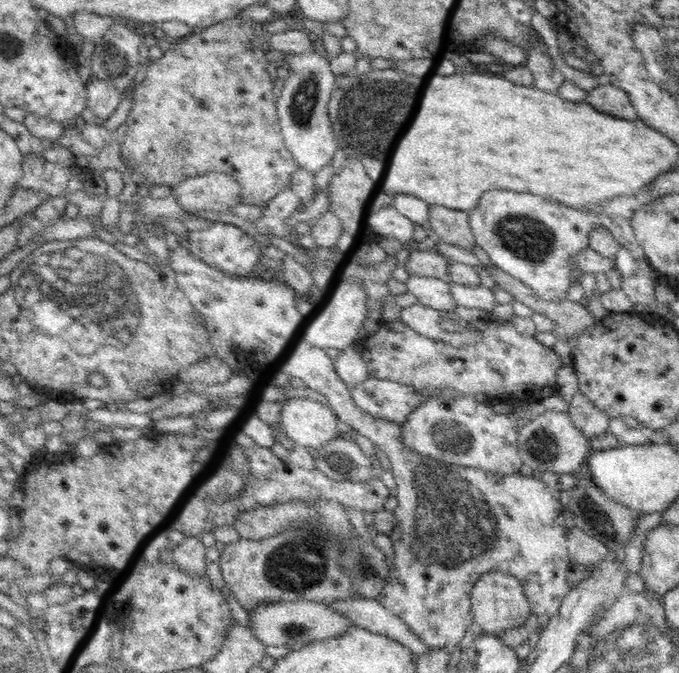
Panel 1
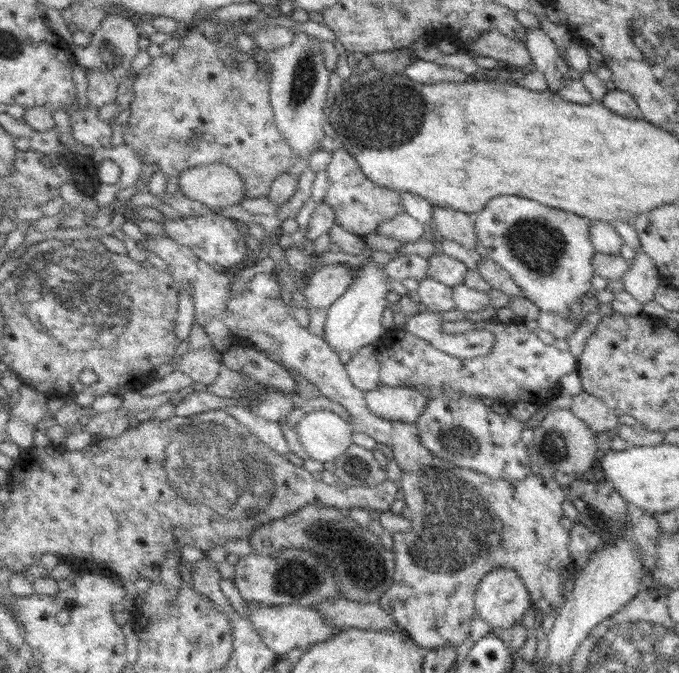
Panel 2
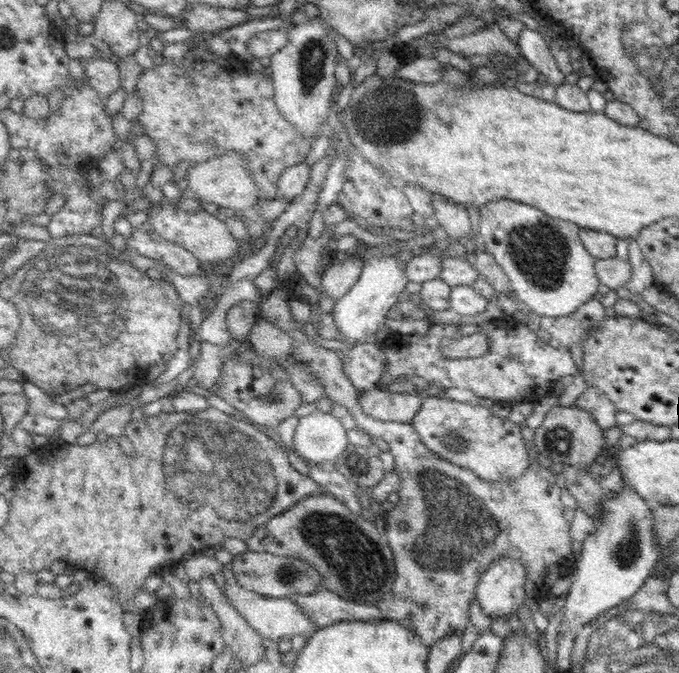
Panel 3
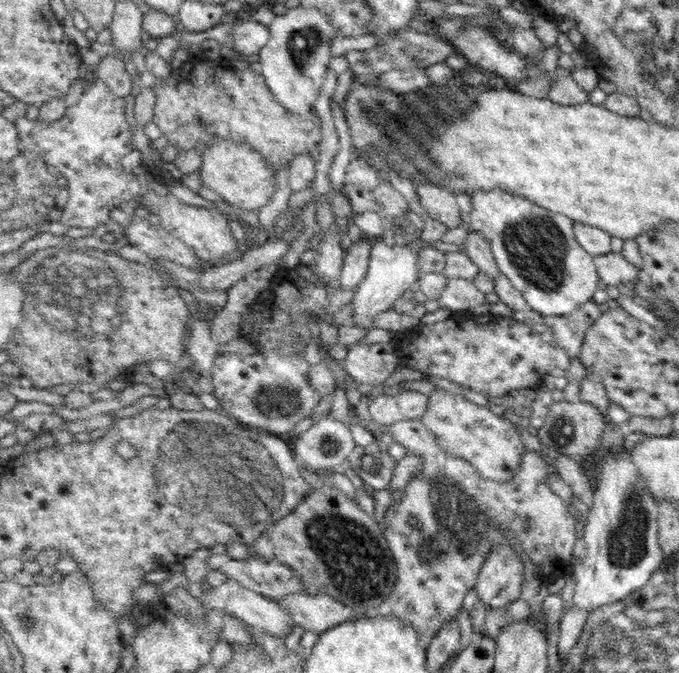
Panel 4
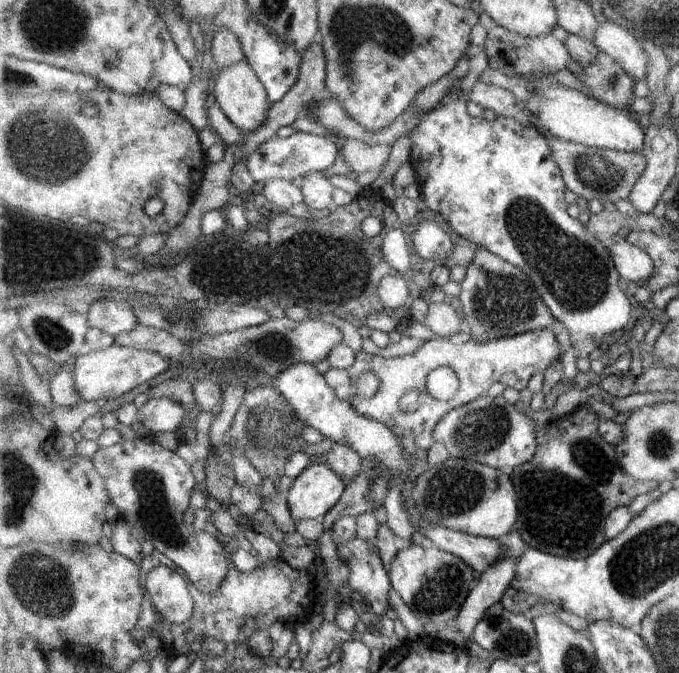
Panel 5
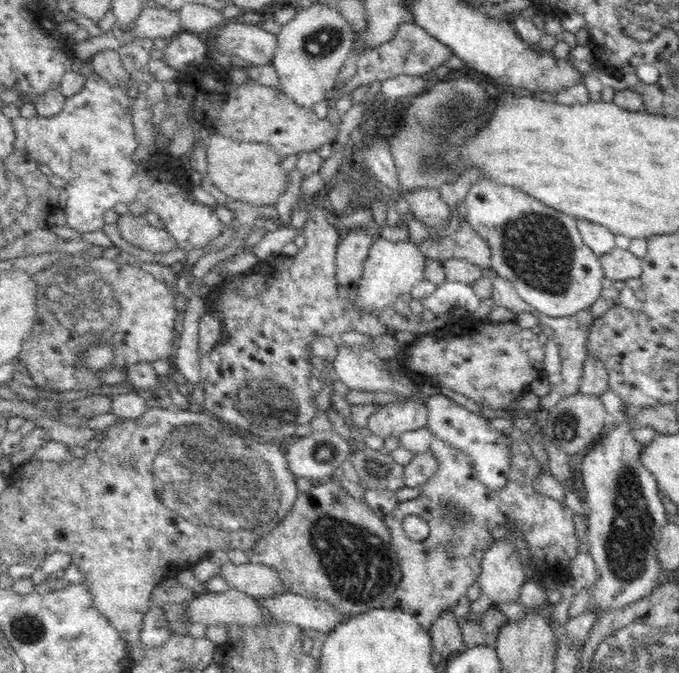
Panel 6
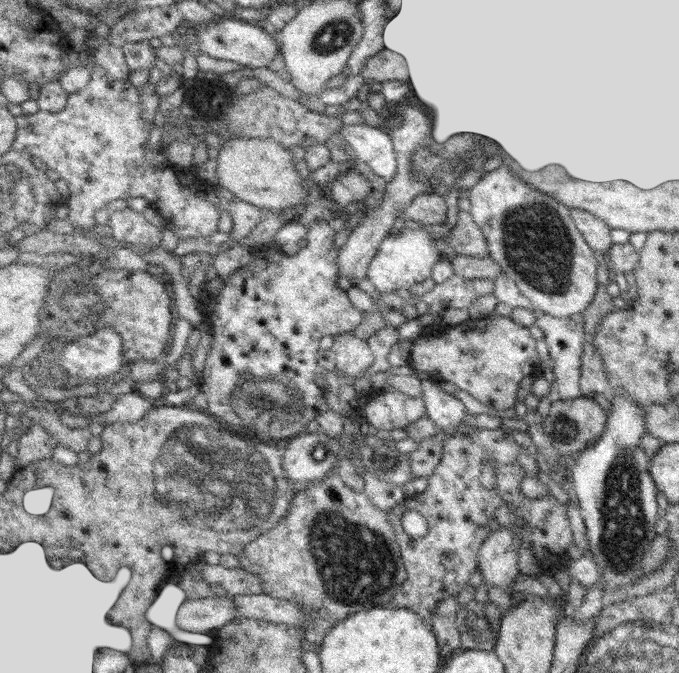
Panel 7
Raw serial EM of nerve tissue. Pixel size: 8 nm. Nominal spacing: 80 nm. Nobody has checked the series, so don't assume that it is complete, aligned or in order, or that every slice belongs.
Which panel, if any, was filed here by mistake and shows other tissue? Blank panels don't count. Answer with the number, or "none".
5

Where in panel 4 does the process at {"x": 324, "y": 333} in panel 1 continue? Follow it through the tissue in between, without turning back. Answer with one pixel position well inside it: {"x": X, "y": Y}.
{"x": 393, "y": 271}

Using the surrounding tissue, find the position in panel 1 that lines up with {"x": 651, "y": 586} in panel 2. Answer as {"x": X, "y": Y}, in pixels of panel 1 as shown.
{"x": 647, "y": 584}

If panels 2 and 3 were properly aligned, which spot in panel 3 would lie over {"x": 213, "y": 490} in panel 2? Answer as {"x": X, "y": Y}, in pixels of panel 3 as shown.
{"x": 215, "y": 487}

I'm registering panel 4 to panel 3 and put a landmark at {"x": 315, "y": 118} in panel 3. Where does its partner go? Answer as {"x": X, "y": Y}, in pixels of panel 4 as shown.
{"x": 306, "y": 114}

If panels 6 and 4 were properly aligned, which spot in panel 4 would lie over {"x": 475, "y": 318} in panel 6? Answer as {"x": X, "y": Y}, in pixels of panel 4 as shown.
{"x": 477, "y": 312}

